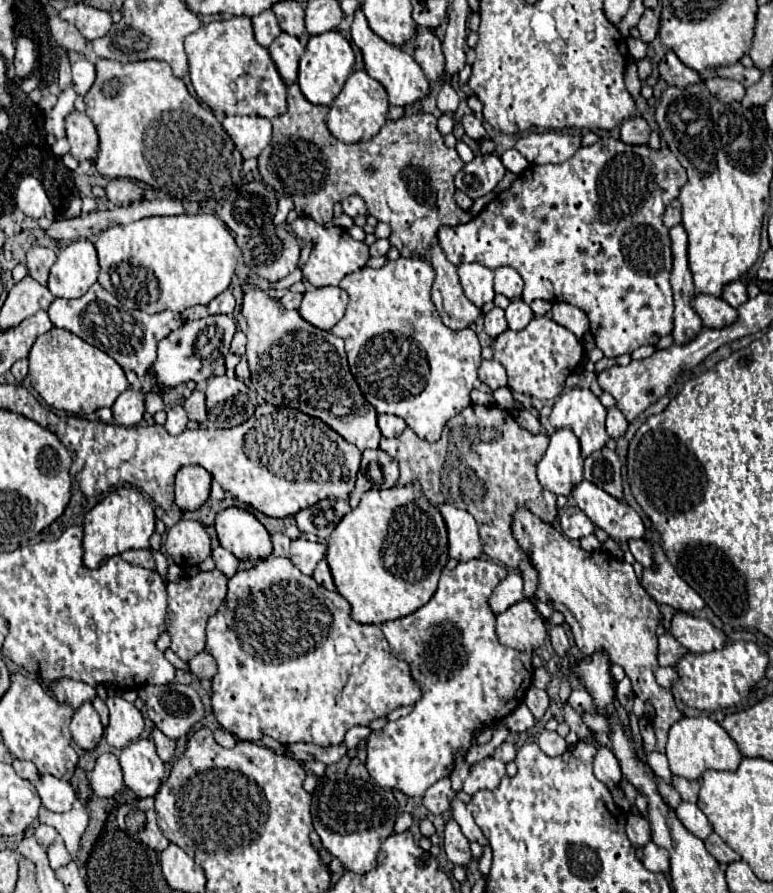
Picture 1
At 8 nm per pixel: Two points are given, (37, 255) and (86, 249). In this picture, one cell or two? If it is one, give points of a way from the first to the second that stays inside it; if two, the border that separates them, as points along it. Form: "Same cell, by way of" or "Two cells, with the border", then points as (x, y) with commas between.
Two cells, with the border (47, 285), (50, 270), (52, 269), (54, 262), (56, 261), (58, 250)

